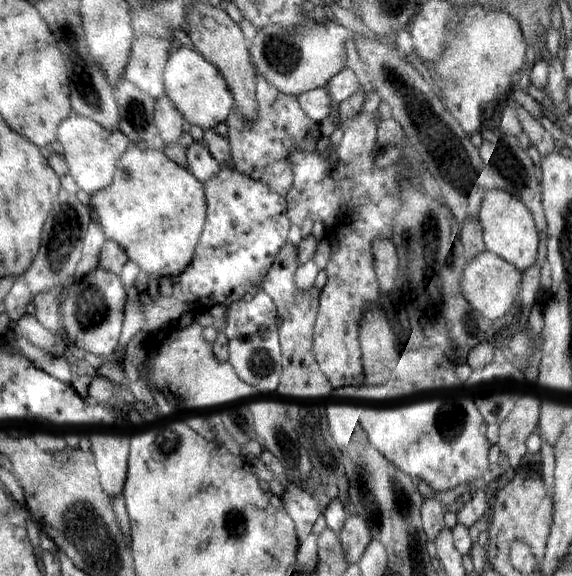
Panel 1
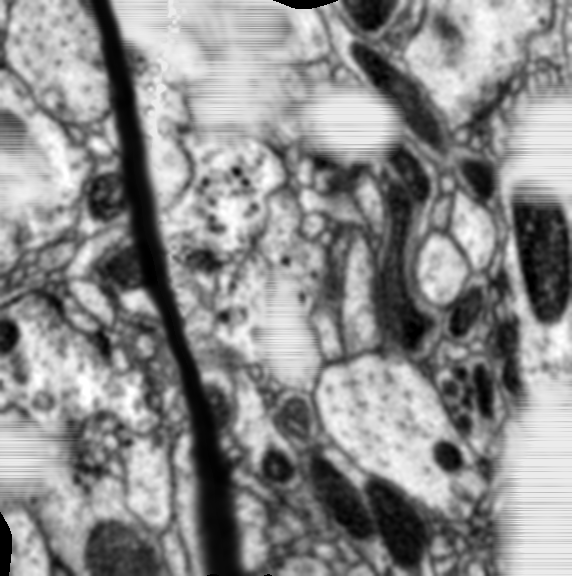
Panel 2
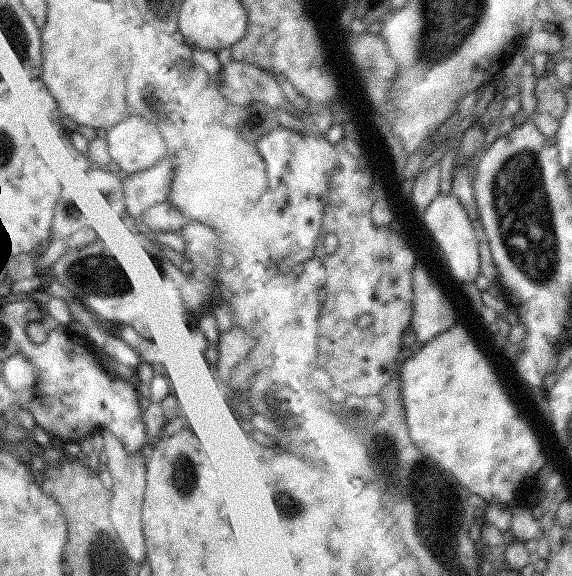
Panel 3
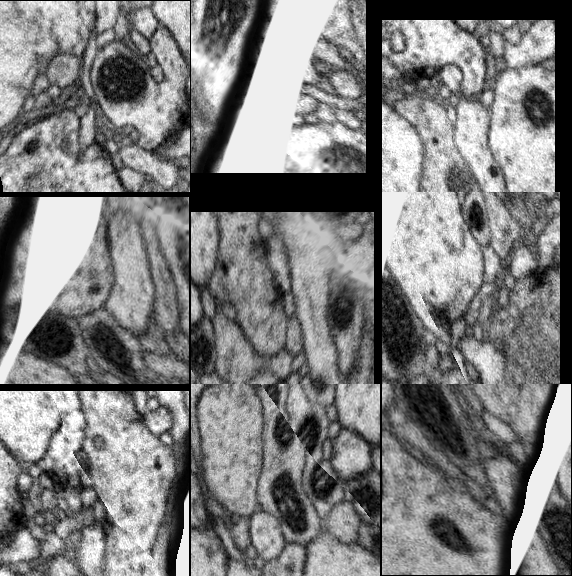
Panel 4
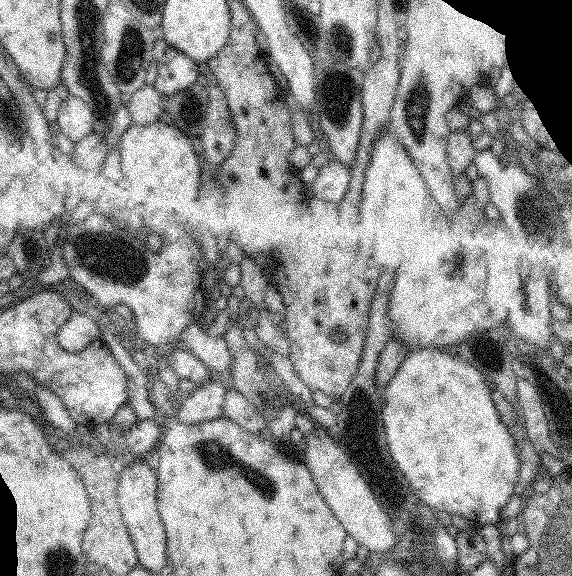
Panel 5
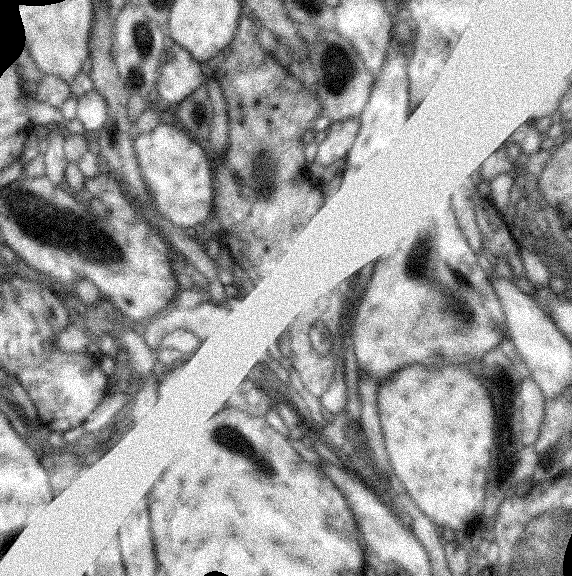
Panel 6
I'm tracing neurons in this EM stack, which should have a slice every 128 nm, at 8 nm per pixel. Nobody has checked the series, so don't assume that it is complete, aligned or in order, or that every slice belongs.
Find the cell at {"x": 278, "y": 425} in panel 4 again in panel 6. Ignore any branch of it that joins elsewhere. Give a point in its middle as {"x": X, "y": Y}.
{"x": 116, "y": 145}

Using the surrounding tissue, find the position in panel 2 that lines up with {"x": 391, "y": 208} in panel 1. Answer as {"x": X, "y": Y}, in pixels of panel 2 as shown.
{"x": 381, "y": 178}

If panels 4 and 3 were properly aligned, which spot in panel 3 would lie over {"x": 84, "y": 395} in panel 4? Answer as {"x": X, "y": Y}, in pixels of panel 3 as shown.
{"x": 318, "y": 188}

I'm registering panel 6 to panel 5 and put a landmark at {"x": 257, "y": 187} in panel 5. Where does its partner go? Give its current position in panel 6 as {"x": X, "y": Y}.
{"x": 261, "y": 182}

